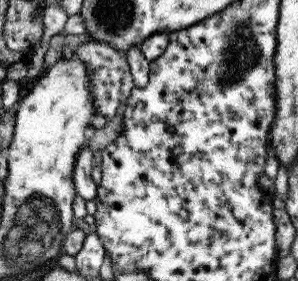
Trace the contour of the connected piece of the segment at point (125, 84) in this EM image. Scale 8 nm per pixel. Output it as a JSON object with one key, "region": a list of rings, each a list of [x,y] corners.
{"region":[[[94,42],[83,43],[75,49],[78,60],[85,63],[86,73],[90,78],[90,95],[93,95],[96,115],[109,120],[115,116],[115,110],[128,99],[130,90],[134,87],[129,67],[121,51],[115,51],[109,44]]]}

